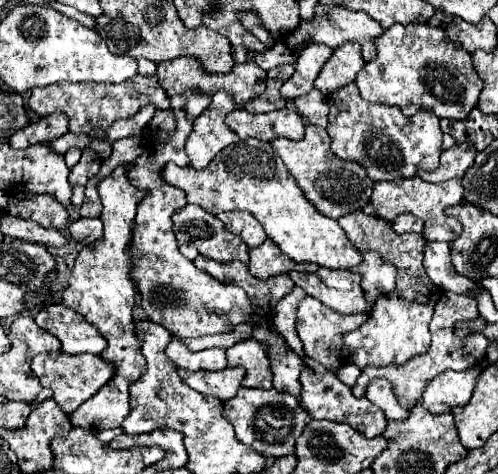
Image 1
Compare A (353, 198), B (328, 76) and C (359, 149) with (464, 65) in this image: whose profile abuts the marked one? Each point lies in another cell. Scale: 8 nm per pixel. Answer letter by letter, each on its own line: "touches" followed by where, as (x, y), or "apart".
A: apart
B: touches (359, 71)
C: touches (394, 105)

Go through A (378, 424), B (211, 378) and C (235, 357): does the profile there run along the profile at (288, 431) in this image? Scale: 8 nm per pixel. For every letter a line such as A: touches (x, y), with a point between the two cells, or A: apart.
A: touches (304, 408)
B: touches (233, 396)
C: touches (257, 387)

